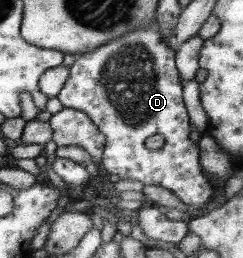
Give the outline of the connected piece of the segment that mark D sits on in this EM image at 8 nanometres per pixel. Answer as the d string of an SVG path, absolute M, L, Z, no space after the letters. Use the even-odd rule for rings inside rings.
M156 23L141 26L100 49L76 56L69 68L68 80L57 97L63 108L88 114L106 135L103 165L110 175L167 189L184 204L200 208L212 200L214 186L202 174L198 144L190 142L190 122L182 102L176 54L164 34ZM156 134L164 136L164 146L156 151L148 150L144 140Z

